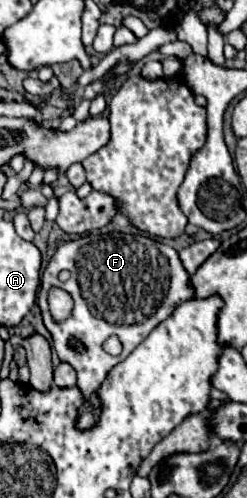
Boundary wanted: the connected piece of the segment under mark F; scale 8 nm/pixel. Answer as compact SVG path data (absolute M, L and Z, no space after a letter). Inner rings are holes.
M102 232L70 240L56 250L42 272L38 304L44 324L52 334L52 344L58 358L68 362L78 374L76 386L84 396L84 404L76 416L78 430L92 430L98 424L102 410L98 390L106 380L106 372L122 362L162 320L176 310L176 306L192 296L194 286L190 286L190 274L186 274L178 252L154 238L142 234ZM62 270L70 272L66 282L58 282L58 274ZM54 286L66 290L74 300L74 310L64 322L56 322L48 310L48 290ZM112 334L116 334L124 346L120 356L110 356L102 348L104 340ZM70 340L80 342L84 350L76 350Z

